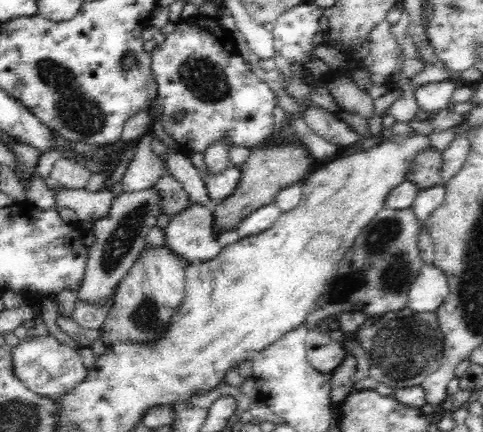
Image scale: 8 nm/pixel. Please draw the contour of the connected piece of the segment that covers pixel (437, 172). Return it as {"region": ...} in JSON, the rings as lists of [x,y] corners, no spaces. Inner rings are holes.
{"region":[[[432,148],[424,150],[409,162],[410,170],[406,173],[406,180],[416,184],[420,190],[445,185],[442,181],[442,164],[443,152]]]}

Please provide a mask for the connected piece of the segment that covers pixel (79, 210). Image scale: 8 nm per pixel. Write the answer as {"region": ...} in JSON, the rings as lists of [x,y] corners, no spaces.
{"region":[[[85,189],[56,190],[57,208],[72,208],[77,213],[79,224],[83,228],[93,221],[94,217],[103,215],[115,196],[111,190],[101,189],[99,192],[88,192]]]}

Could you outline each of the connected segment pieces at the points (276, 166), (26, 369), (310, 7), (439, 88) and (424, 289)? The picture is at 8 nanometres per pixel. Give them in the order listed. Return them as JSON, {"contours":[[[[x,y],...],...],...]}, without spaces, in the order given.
{"contours":[[[[290,134],[288,138],[278,137],[269,141],[266,142],[266,146],[263,144],[261,147],[252,148],[250,157],[240,166],[241,180],[237,188],[232,194],[215,204],[212,226],[217,236],[233,230],[245,216],[270,204],[284,188],[301,183],[309,175],[313,158],[310,158],[309,149],[300,138]]],[[[48,335],[32,338],[28,342],[20,342],[14,348],[14,356],[11,357],[11,372],[16,380],[24,383],[32,393],[55,400],[81,384],[88,369],[84,366],[76,349]]],[[[304,2],[289,8],[284,14],[277,17],[271,30],[273,48],[290,62],[312,60],[308,50],[314,48],[314,34],[320,28],[322,5]]],[[[446,79],[440,82],[428,82],[415,89],[412,94],[416,99],[418,107],[430,115],[438,114],[442,109],[452,107],[452,93],[458,87],[455,80]]],[[[425,264],[409,285],[407,307],[414,312],[437,312],[449,293],[447,276],[436,265]]]]}

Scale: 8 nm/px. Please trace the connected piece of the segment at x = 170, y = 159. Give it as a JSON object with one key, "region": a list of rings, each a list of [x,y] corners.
{"region":[[[170,153],[167,155],[167,168],[169,174],[182,184],[188,192],[190,201],[209,207],[212,200],[208,196],[203,179],[199,176],[194,164],[182,153]]]}

